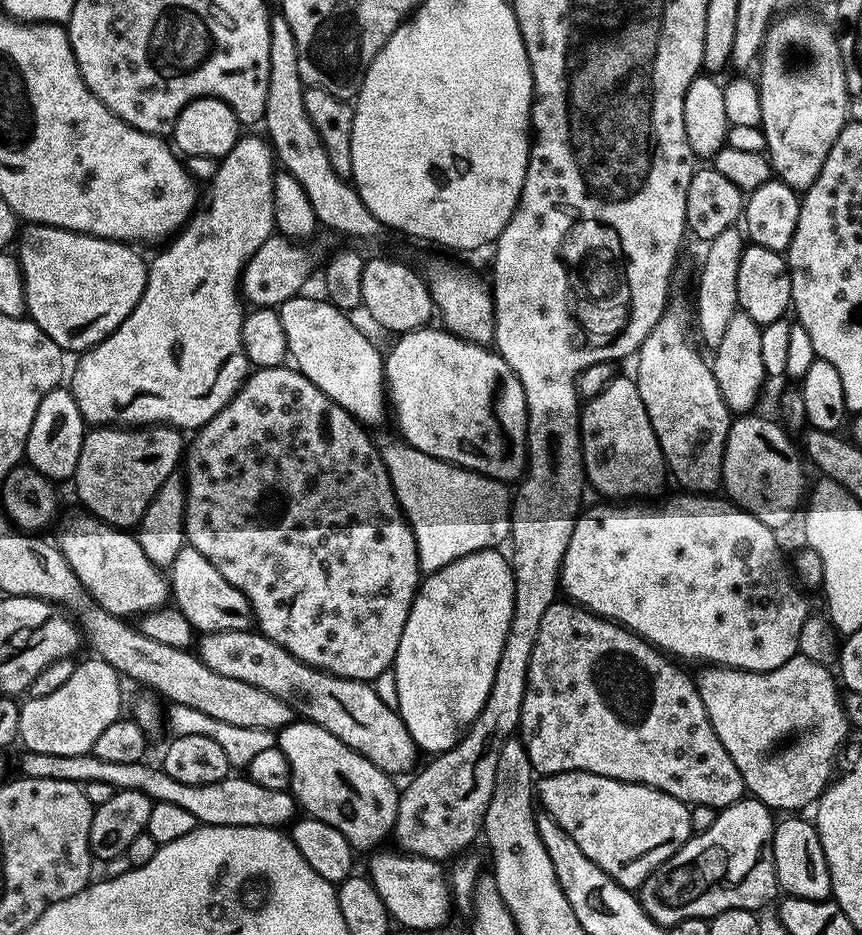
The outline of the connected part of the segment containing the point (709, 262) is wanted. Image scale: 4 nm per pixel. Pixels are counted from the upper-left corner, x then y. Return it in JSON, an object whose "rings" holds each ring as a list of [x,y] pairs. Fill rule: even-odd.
{"rings":[[[739,227],[718,234],[718,238],[707,241],[704,261],[700,264],[700,281],[696,284],[696,308],[694,304],[694,328],[704,339],[703,347],[715,350],[722,342],[726,325],[739,309],[738,302],[738,262],[746,247],[746,237]]]}

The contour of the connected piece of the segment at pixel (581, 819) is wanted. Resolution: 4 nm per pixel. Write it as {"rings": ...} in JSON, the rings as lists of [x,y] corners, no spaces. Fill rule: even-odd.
{"rings":[[[559,772],[539,777],[538,800],[544,803],[543,811],[555,818],[558,826],[562,826],[562,830],[566,830],[566,834],[578,842],[582,854],[606,870],[606,874],[610,874],[610,878],[614,878],[614,882],[623,888],[639,890],[653,870],[662,866],[662,862],[669,860],[694,835],[691,807],[645,784],[626,784],[622,780],[589,772]]]}

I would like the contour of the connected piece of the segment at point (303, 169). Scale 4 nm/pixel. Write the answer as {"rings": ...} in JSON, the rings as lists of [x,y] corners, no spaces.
{"rings":[[[283,14],[273,15],[271,22],[270,82],[262,128],[265,128],[263,131],[279,167],[294,174],[295,180],[302,185],[302,190],[306,190],[306,198],[310,198],[310,206],[314,206],[317,225],[324,227],[325,224],[332,232],[357,236],[360,240],[372,240],[375,236],[385,235],[383,222],[370,214],[355,187],[345,177],[339,176],[334,166],[330,166],[330,158],[326,158],[326,146],[322,146],[322,138],[318,138],[318,130],[314,130],[310,114],[306,114],[306,85],[298,74],[298,50],[294,46],[290,22],[286,22]]]}

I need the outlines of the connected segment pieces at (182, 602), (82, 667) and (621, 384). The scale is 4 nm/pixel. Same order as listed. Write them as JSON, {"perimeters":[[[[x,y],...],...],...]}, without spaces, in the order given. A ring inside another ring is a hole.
{"perimeters":[[[[187,546],[178,550],[170,567],[170,600],[186,618],[186,622],[190,622],[200,634],[249,630],[254,624],[252,608],[242,590],[238,590],[238,586],[230,586],[230,582],[226,582],[226,578],[222,578],[222,574],[214,570],[214,562],[210,562],[210,558]]],[[[91,658],[80,660],[74,674],[68,681],[58,686],[51,694],[42,694],[42,698],[28,696],[20,704],[18,718],[18,740],[29,752],[38,754],[86,754],[92,751],[94,742],[102,735],[102,730],[115,720],[121,719],[120,683],[122,677],[114,666],[105,660]]],[[[613,375],[610,383],[594,398],[583,401],[580,410],[580,445],[584,459],[584,474],[589,485],[592,484],[604,498],[628,498],[624,496],[652,496],[666,480],[666,465],[660,449],[654,426],[650,426],[650,414],[642,406],[638,386],[631,375]]]]}

